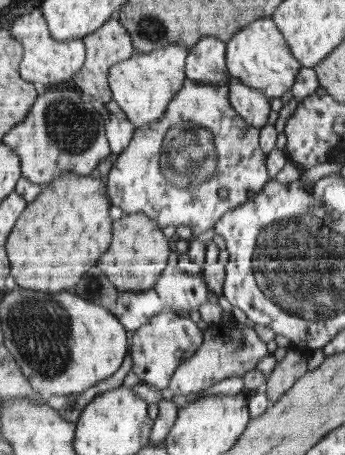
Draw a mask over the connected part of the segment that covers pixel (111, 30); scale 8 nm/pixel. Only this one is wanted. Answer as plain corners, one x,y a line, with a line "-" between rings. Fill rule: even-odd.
114,18
106,21
96,33
85,37
83,42
85,47
88,48
88,56
85,58
85,65
73,77
73,80
82,93
99,98
103,104
108,103
112,100
108,79
110,67
130,58
130,54
134,52
134,48
132,48
133,40
130,40
126,28
122,26
119,19

